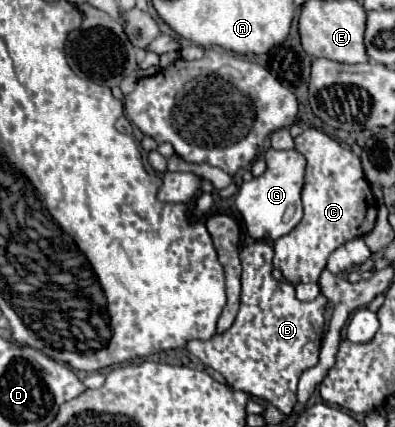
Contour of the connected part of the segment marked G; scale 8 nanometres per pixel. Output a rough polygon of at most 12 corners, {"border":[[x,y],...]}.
{"border":[[269,149],[235,207],[251,239],[273,243],[303,217],[305,159]]}

